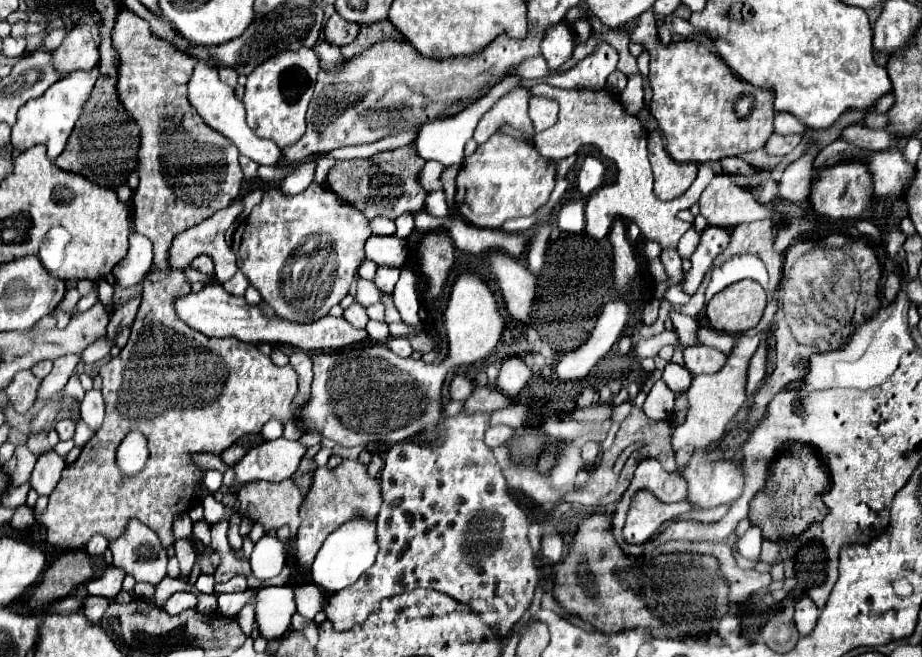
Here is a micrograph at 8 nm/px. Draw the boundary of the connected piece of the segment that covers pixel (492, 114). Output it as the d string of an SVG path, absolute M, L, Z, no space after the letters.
M523 86L513 88L501 100L497 100L491 106L491 110L487 110L487 114L483 114L483 118L479 120L479 124L475 128L475 136L473 136L475 142L477 144L487 142L503 124L513 126L513 128L523 130L529 136L533 136L531 120L527 116L529 100L531 100L531 88L523 88Z

